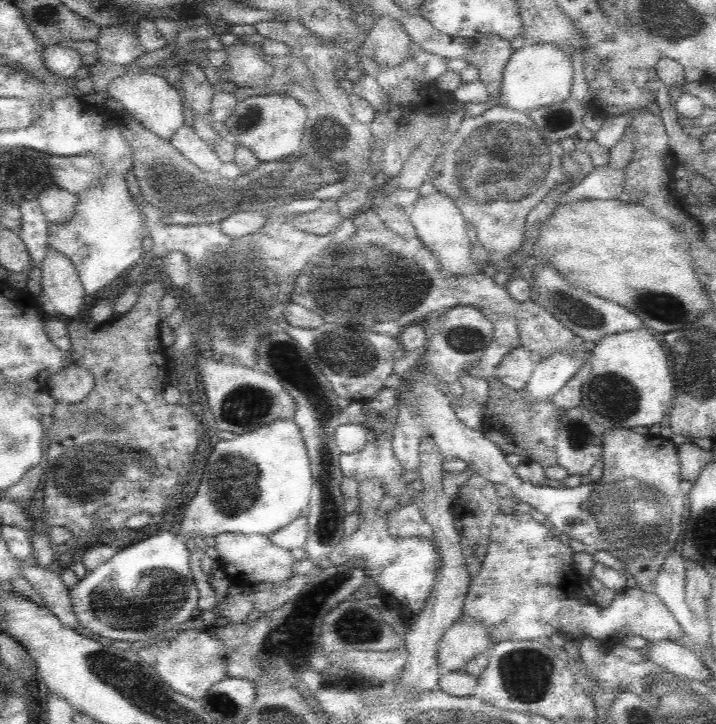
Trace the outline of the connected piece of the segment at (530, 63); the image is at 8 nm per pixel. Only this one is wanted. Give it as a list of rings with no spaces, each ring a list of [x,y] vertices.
[[[526,44],[520,50],[514,50],[502,80],[502,100],[514,110],[528,114],[528,110],[548,106],[548,104],[562,104],[570,98],[574,78],[572,56],[562,46],[552,44]]]

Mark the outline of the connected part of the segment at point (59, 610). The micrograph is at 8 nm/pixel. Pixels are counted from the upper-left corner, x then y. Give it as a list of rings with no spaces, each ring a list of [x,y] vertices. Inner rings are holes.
[[[22,566],[22,574],[26,580],[32,582],[34,590],[44,598],[46,606],[50,612],[60,620],[60,624],[68,630],[74,630],[80,622],[74,614],[72,600],[70,600],[70,590],[64,586],[62,578],[58,572],[52,572],[42,566]]]

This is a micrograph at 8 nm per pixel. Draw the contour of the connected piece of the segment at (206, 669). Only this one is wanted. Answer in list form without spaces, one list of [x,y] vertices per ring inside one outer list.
[[[180,630],[170,640],[160,640],[158,644],[140,648],[138,654],[146,660],[146,664],[154,666],[158,678],[170,686],[174,692],[200,700],[210,694],[210,688],[214,688],[218,682],[222,682],[228,676],[228,652],[224,642],[210,634],[208,630]]]

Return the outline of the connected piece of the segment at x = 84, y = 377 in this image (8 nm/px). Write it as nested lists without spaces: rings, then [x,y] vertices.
[[[72,364],[68,368],[58,370],[58,374],[50,376],[48,382],[48,394],[56,400],[56,402],[82,402],[84,398],[88,398],[88,394],[92,392],[92,388],[96,386],[96,376],[78,364]]]

